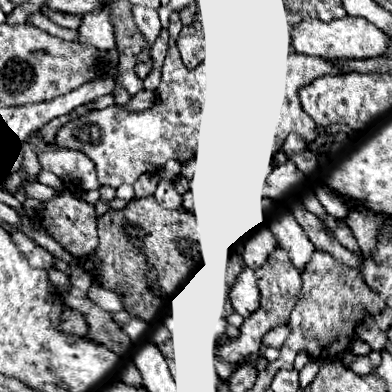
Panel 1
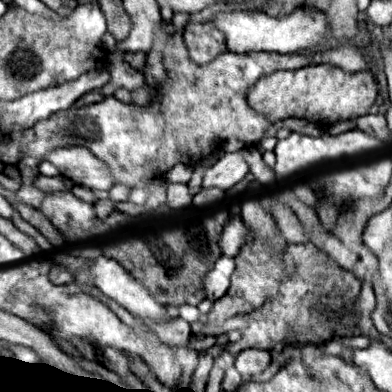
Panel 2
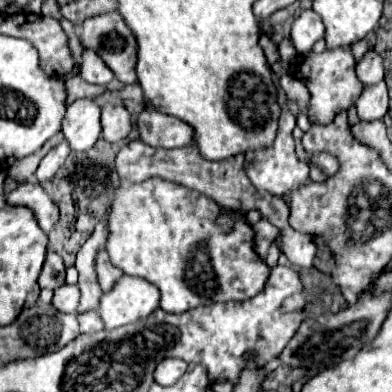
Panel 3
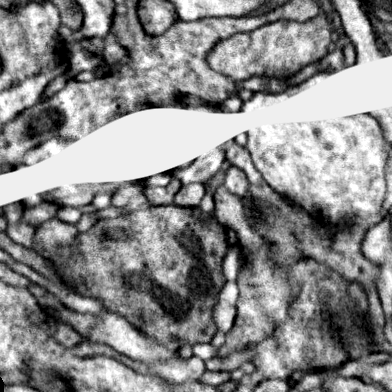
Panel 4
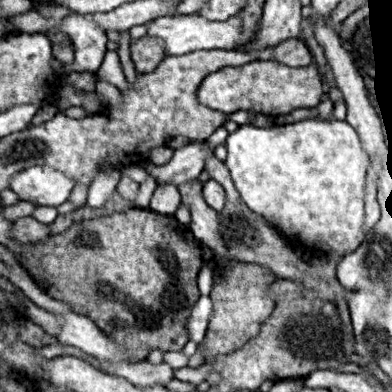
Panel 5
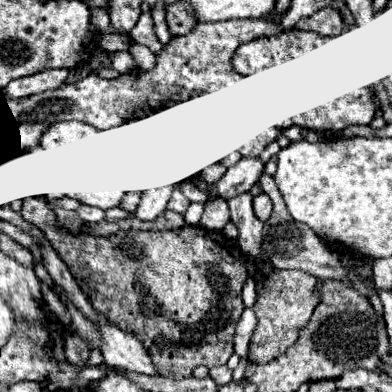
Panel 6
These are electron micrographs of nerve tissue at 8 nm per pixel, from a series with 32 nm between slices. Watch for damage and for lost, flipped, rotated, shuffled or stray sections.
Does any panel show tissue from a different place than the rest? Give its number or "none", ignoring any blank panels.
3

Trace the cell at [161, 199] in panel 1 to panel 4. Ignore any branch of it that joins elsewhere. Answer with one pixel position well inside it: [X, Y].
[156, 195]

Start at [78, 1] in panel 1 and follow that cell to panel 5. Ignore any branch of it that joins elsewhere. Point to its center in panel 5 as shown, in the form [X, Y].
[14, 3]

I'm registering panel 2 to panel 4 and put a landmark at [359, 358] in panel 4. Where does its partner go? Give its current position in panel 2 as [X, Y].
[344, 338]

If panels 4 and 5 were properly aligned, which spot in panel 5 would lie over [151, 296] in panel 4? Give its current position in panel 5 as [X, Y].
[123, 306]

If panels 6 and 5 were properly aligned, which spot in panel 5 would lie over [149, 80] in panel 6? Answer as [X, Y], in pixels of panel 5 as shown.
[119, 122]

